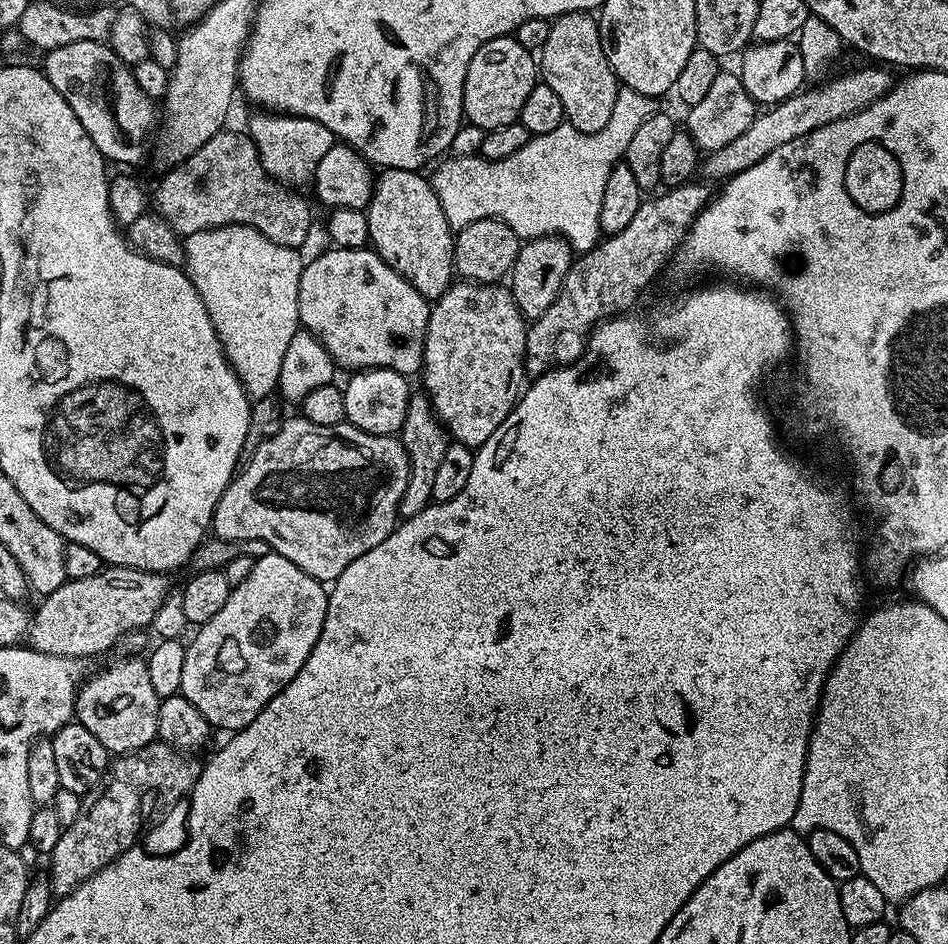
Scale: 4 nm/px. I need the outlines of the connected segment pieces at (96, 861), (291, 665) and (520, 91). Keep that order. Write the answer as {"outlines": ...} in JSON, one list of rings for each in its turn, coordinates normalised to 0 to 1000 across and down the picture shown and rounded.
{"outlines":[[[[161,786],[150,790],[145,797],[123,800],[115,808],[110,823],[94,839],[89,840],[78,875],[66,878],[60,895],[53,904],[55,916],[51,919],[49,931],[54,936],[56,946],[60,950],[71,949],[86,934],[91,934],[91,930],[103,926],[103,922],[108,922],[117,911],[124,910],[132,900],[140,897],[149,889],[157,870],[166,863],[165,855],[168,852],[178,854],[193,849],[201,840],[203,834],[211,822],[212,810],[206,809],[203,805],[206,804],[199,803],[189,792],[181,792],[172,786]]],[[[291,587],[291,610],[274,610],[274,627],[270,627],[270,657],[274,657],[274,653],[278,653],[278,657],[283,657],[283,661],[270,661],[270,665],[274,665],[274,669],[270,669],[270,699],[262,699],[262,712],[192,712],[192,727],[189,734],[196,738],[205,750],[217,761],[220,770],[225,772],[230,773],[232,768],[236,767],[236,775],[246,775],[263,768],[275,752],[309,720],[310,715],[314,714],[314,710],[322,704],[323,697],[330,691],[331,681],[334,680],[335,673],[340,669],[340,663],[343,662],[343,655],[346,653],[345,628],[345,624],[339,615],[323,608],[321,604],[314,603],[314,600],[310,595],[306,595],[304,591]]],[[[543,37],[526,38],[513,44],[504,57],[496,61],[496,74],[492,74],[489,127],[511,140],[545,130],[551,112],[565,88],[566,60],[555,49],[549,48]]]]}

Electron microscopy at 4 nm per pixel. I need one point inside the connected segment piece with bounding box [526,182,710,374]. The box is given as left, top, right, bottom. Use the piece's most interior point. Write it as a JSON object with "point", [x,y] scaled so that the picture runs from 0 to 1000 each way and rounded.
{"point":[637,299]}

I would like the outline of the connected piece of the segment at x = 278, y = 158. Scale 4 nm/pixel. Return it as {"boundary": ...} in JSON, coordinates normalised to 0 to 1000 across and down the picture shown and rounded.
{"boundary":[[[270,117],[262,127],[259,143],[270,153],[278,179],[301,197],[328,196],[335,172],[352,151],[350,140],[340,129],[318,123],[302,123],[286,117]]]}

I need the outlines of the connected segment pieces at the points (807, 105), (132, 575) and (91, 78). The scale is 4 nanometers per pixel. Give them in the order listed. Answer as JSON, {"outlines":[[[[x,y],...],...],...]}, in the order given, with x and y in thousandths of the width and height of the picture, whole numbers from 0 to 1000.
{"outlines":[[[[920,71],[924,72],[907,72],[904,76],[895,76],[891,81],[867,90],[866,93],[853,92],[851,95],[845,95],[832,106],[803,118],[795,125],[795,129],[787,133],[787,139],[778,142],[778,146],[774,146],[774,150],[770,150],[762,159],[746,162],[739,168],[737,185],[747,193],[752,193],[751,191],[762,193],[783,180],[791,180],[795,172],[804,172],[804,167],[808,167],[812,159],[821,159],[821,155],[825,155],[828,150],[838,150],[838,146],[846,146],[846,142],[854,142],[854,138],[863,138],[863,133],[884,129],[884,125],[892,125],[926,108],[926,104],[930,104],[941,94],[943,81],[937,77],[940,75],[936,71]]],[[[111,601],[103,608],[71,613],[47,630],[30,662],[28,683],[58,696],[94,698],[116,688],[129,673],[157,664],[181,620],[174,607],[143,605],[140,602]]],[[[104,42],[74,44],[74,49],[56,51],[47,59],[51,60],[44,67],[46,79],[53,83],[57,95],[74,108],[74,117],[82,121],[82,129],[86,129],[111,171],[119,175],[146,173],[156,161],[152,151],[160,140],[160,130],[166,130],[167,114],[146,91],[137,69]]]]}

